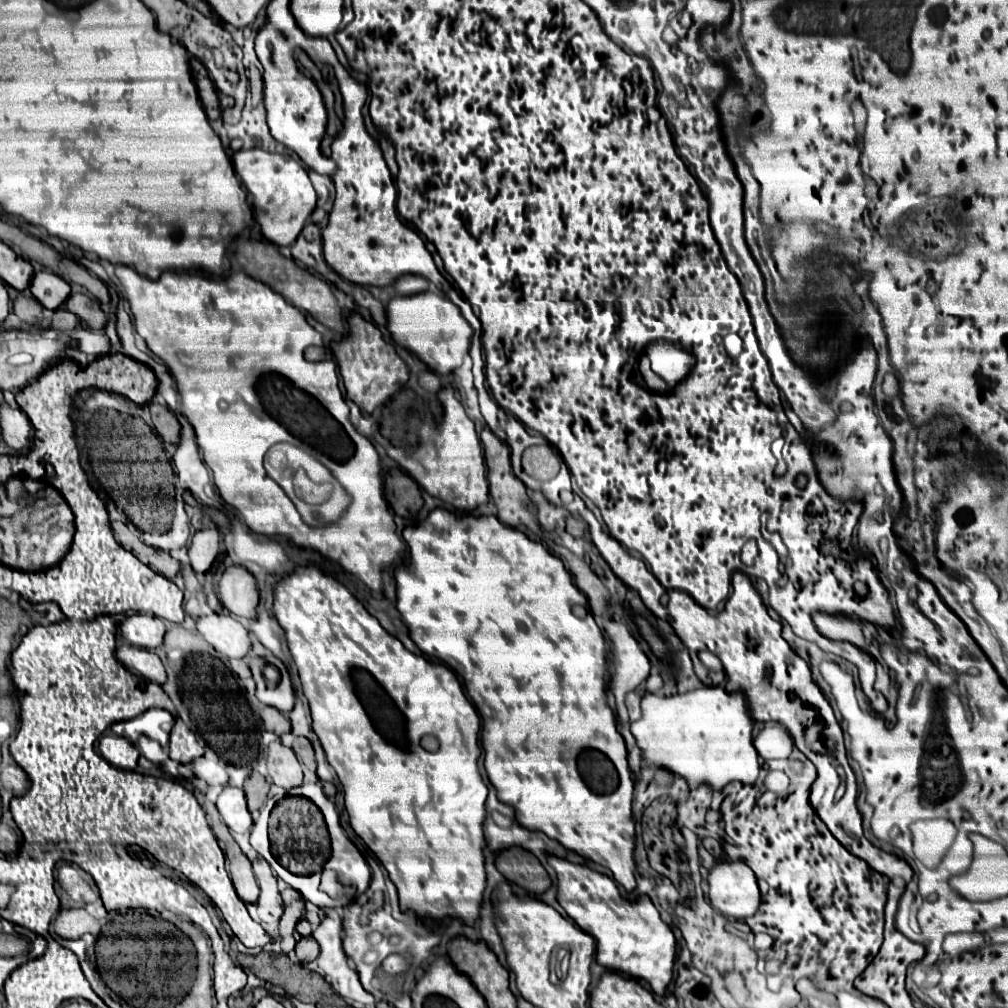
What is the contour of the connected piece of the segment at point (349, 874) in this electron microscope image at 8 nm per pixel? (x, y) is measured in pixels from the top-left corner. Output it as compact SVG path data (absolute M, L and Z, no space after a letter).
M317 783L295 787L291 793L307 795L323 811L331 842L331 855L327 861L327 869L331 869L339 875L341 885L355 887L355 893L361 895L369 887L371 869L369 869L365 857L359 853L359 849L353 845L353 841L349 841L349 837L341 829L335 805L325 797L321 785L317 785Z

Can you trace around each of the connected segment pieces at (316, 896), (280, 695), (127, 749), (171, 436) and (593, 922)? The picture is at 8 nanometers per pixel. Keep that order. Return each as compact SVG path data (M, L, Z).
M267 855L267 861L271 863L277 877L281 877L295 891L299 891L303 895L303 899L307 899L319 907L343 907L345 905L343 901L333 901L331 897L327 897L325 893L319 891L319 877L317 875L291 875L291 871L283 871L283 867L279 867L279 863L275 863L273 855Z
M281 673L277 685L267 685L265 679L259 679L257 681L257 697L259 697L259 701L275 707L283 715L287 715L295 705L295 693L293 693L293 687L291 687L287 673Z
M103 735L99 739L99 753L107 763L111 763L117 769L135 769L139 751L133 743L127 743L127 739L119 739L117 735Z
M151 403L149 411L151 411L151 419L153 419L153 425L155 425L155 431L159 433L159 437L163 441L177 443L179 441L179 429L181 429L177 417L167 407L157 405L157 403Z
M547 855L547 863L557 873L557 901L565 913L595 939L595 959L599 965L629 975L633 979L645 979L651 991L663 995L673 981L675 961L675 937L671 929L661 921L659 911L647 895L631 901L623 897L603 873L565 861L555 855Z

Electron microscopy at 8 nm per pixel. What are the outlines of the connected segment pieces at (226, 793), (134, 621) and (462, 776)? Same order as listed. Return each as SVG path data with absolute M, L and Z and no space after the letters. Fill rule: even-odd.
M227 785L216 801L221 820L230 831L249 833L253 819L247 807L247 798L242 789Z
M135 613L135 615L127 617L127 625L121 625L121 621L119 621L119 633L123 639L127 639L135 647L155 649L163 643L165 625L163 625L163 619L159 619L155 615Z
M297 565L291 575L281 577L281 581L273 589L273 615L277 623L285 631L285 639L289 645L289 653L297 665L303 693L309 699L311 717L313 717L313 731L317 733L321 747L327 755L329 765L335 769L343 789L345 789L345 805L349 813L349 823L353 831L367 843L367 847L379 857L383 867L389 873L389 879L395 883L399 891L399 903L401 909L413 909L421 919L443 919L443 917L459 917L465 923L473 923L479 919L479 903L485 889L485 869L483 869L483 819L485 819L485 799L487 799L487 787L481 781L481 775L477 771L477 757L481 753L479 749L479 715L475 711L475 705L465 697L465 691L457 679L457 675L447 669L445 665L431 663L421 655L415 655L403 647L403 643L387 633L381 623L369 615L369 611L359 603L359 599L337 579L325 575L321 567L317 565ZM425 735L433 735L439 741L437 751L427 751L421 747L421 739Z

